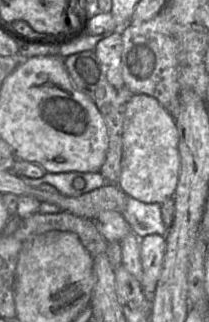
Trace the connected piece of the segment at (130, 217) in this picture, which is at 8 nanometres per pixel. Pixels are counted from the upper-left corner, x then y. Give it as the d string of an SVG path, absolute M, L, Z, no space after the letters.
M128 196L122 216L138 238L150 234L165 236L168 231L162 221L160 204L157 203L143 203Z

